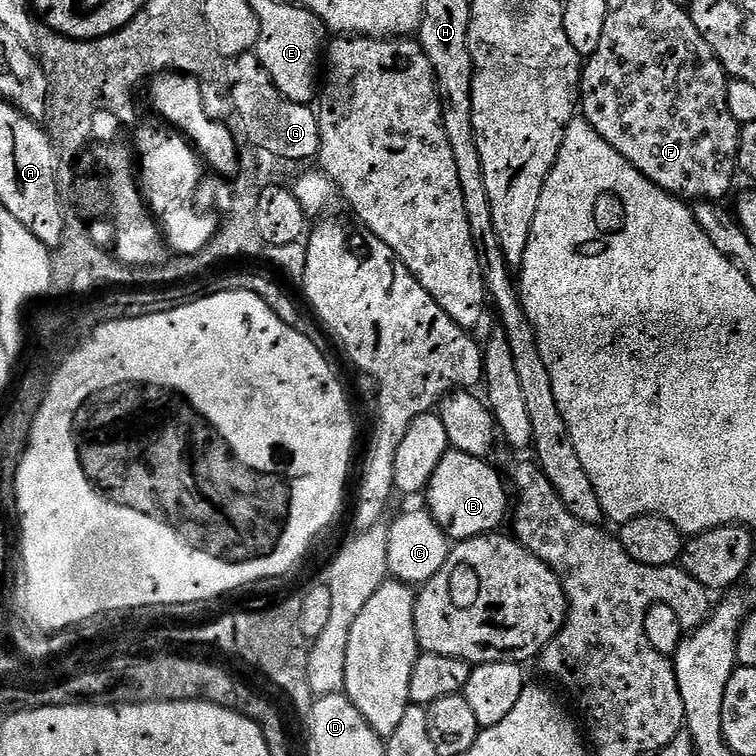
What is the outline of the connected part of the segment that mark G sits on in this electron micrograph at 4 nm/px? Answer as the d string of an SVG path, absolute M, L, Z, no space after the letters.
M255 51L247 52L241 56L235 57L236 78L234 74L234 83L230 88L230 104L240 115L240 124L244 127L244 132L248 135L248 140L253 149L261 147L270 150L273 154L278 154L279 158L288 159L293 162L300 160L308 160L319 157L320 155L320 118L319 115L309 105L299 104L298 102L290 102L290 98L286 98L278 90L278 86L274 86L274 82L270 78L270 74L266 74L266 70L262 66L262 62L256 57Z

